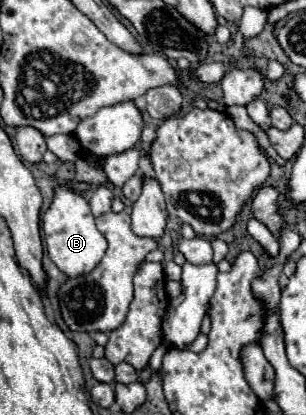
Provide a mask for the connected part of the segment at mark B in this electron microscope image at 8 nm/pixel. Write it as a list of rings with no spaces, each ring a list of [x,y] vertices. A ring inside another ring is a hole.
[[[67,184],[59,186],[55,190],[55,198],[53,198],[49,210],[43,214],[43,236],[45,236],[49,258],[69,278],[89,274],[99,264],[99,260],[103,258],[103,254],[107,250],[107,240],[97,230],[89,204],[85,202],[85,198],[79,192],[73,192]]]

